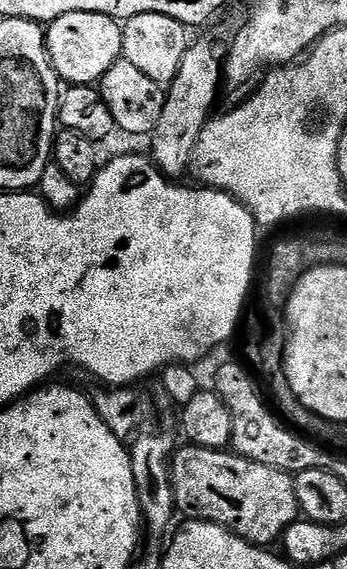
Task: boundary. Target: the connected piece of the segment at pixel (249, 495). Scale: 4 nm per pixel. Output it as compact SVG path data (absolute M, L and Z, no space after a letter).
M187 443L176 448L171 459L171 486L175 507L184 518L211 521L225 527L251 545L271 547L283 532L300 520L295 498L295 478L283 469L253 463L234 451L206 449Z

